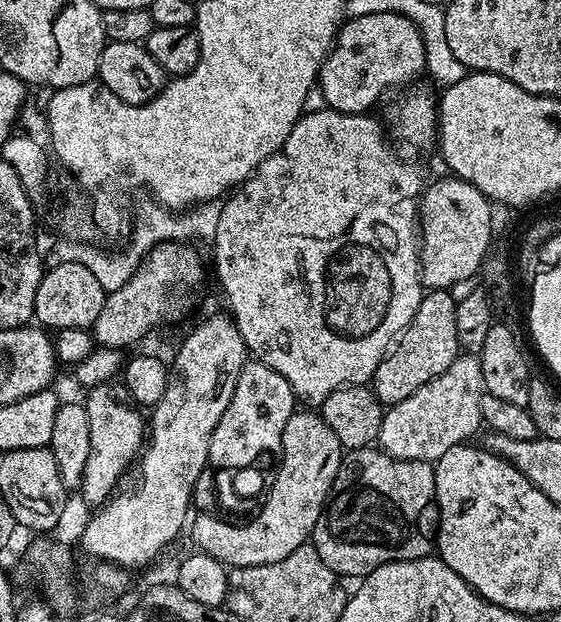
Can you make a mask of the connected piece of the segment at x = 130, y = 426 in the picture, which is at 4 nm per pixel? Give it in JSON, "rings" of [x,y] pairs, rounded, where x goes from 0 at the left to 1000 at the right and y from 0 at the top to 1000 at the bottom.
{"rings":[[[178,619],[164,627],[159,640],[150,640],[148,650],[155,674],[162,678],[162,728],[155,738],[155,751],[148,751],[141,793],[166,815],[178,815],[201,797],[219,768],[232,759],[234,749],[246,740],[262,707],[262,677],[257,669],[251,672],[244,666],[250,662],[235,650],[209,646],[194,619]]]}

